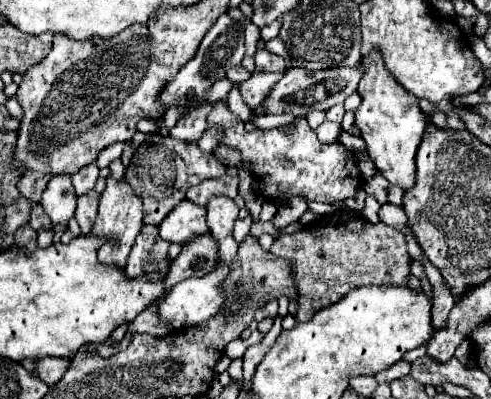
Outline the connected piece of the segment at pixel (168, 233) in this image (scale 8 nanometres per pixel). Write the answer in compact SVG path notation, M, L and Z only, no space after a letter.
M189 200L177 204L177 208L173 208L173 212L159 226L159 236L175 244L187 244L189 240L195 240L203 234L209 234L205 222L205 208Z

